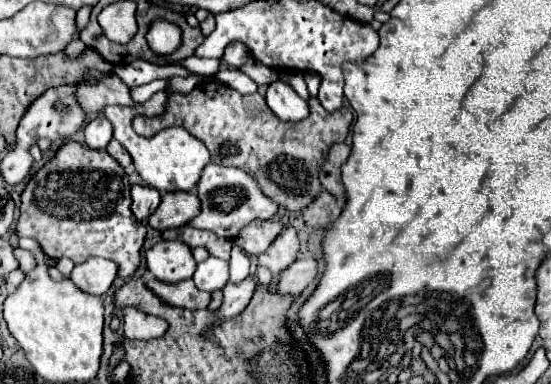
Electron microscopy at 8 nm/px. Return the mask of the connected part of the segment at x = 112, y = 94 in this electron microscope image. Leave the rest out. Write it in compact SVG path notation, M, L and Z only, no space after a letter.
M114 73L106 75L96 85L80 85L78 101L88 115L100 113L108 105L122 105L122 107L136 107L138 105L132 99L130 89Z

